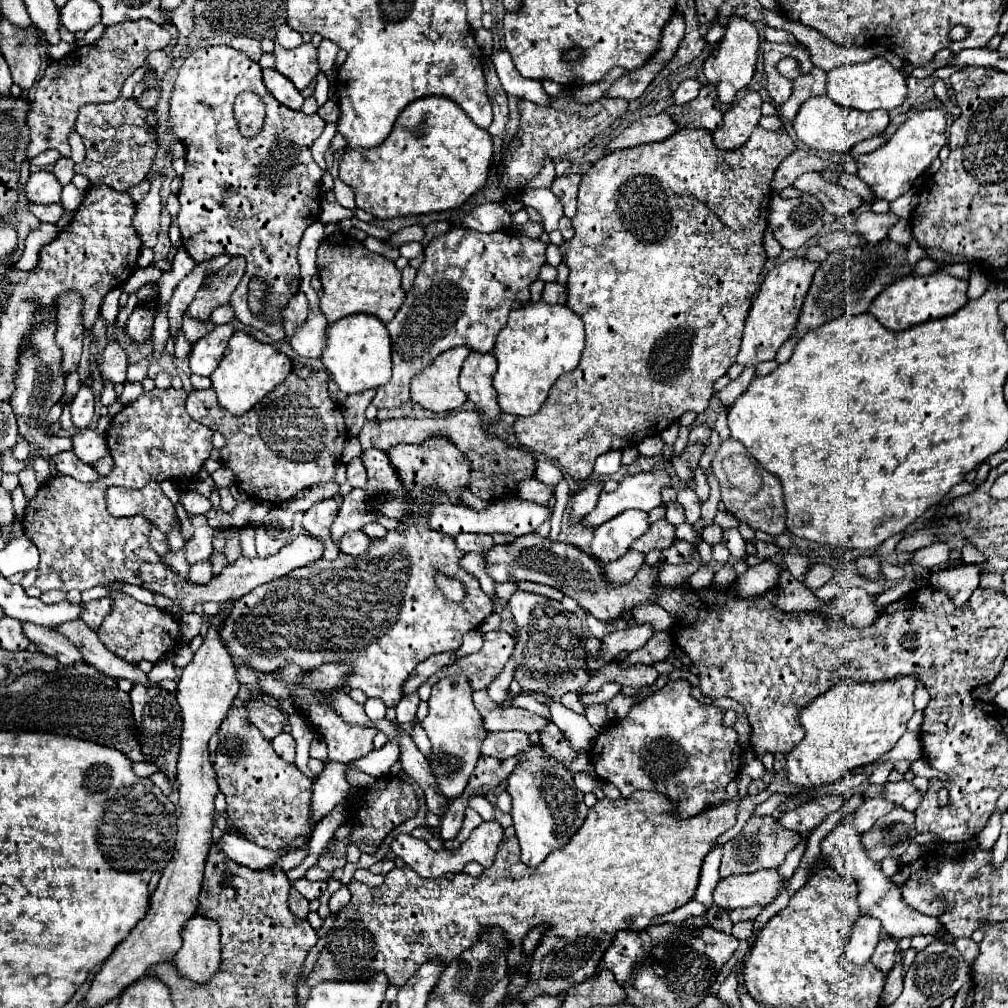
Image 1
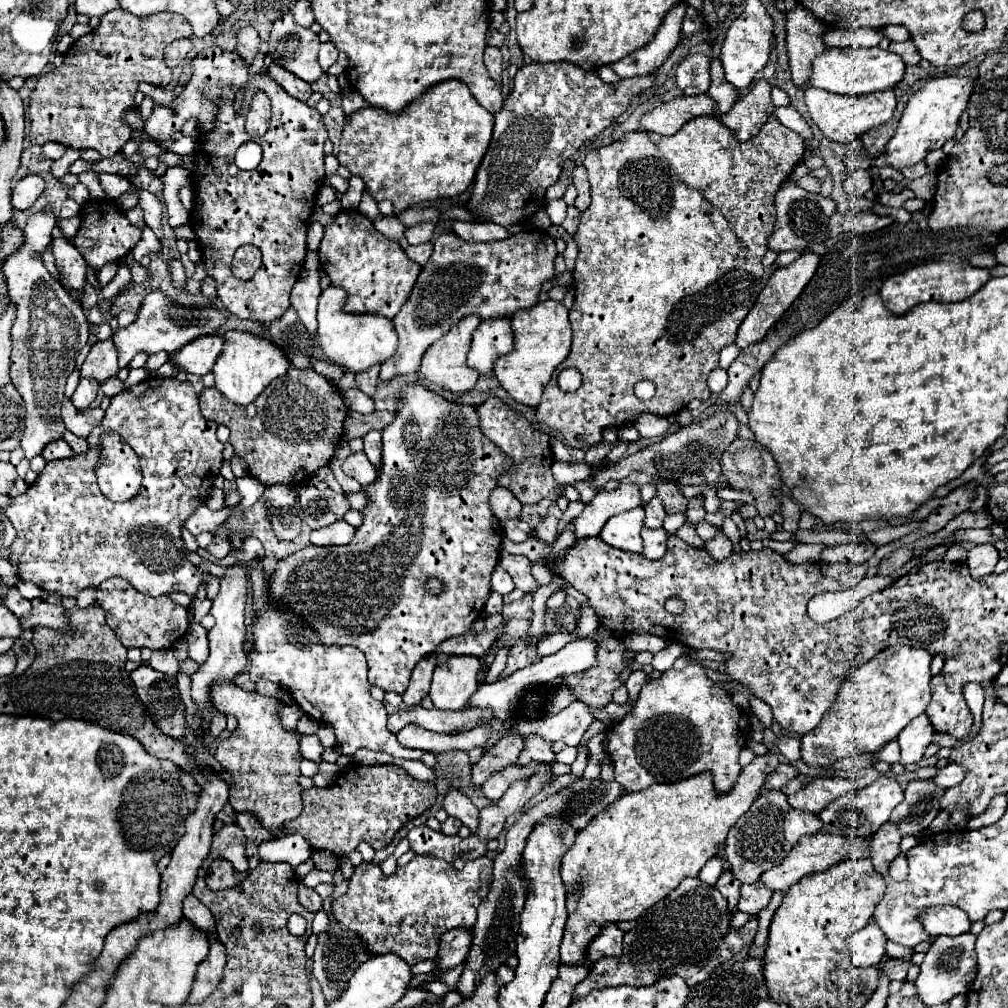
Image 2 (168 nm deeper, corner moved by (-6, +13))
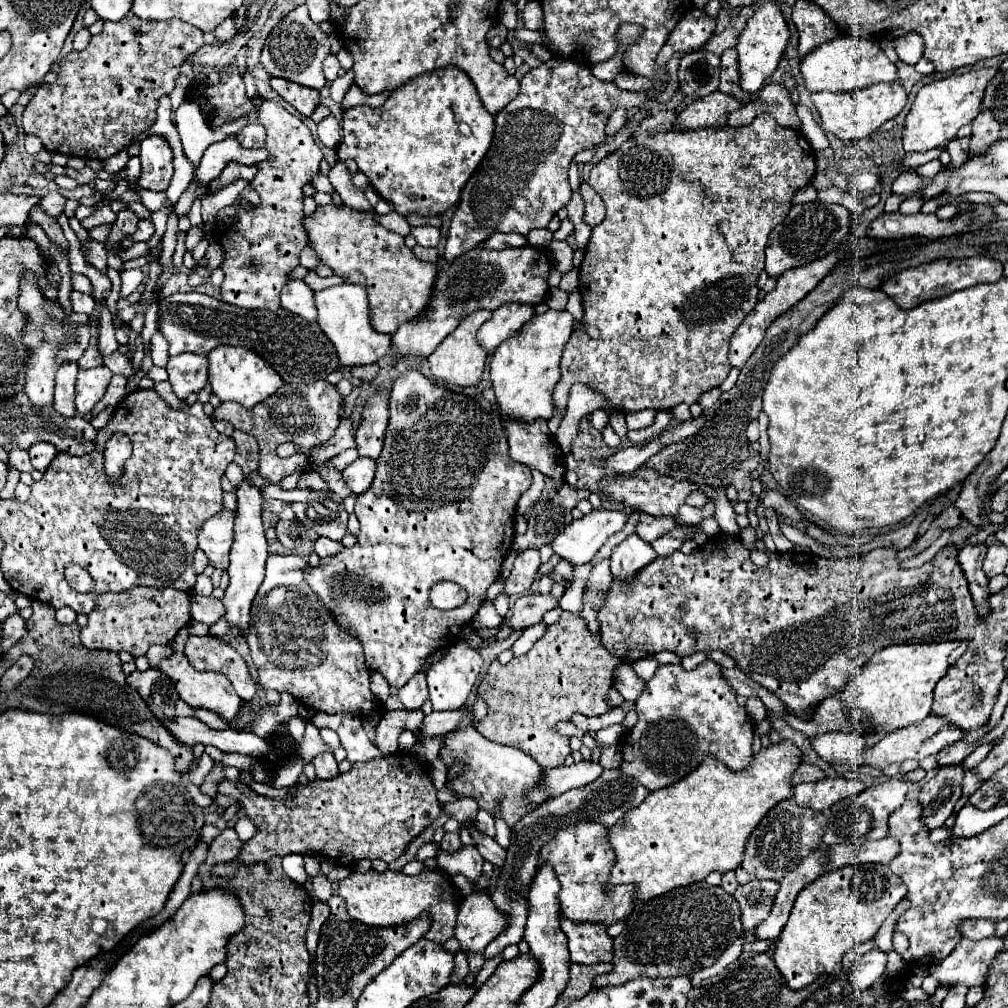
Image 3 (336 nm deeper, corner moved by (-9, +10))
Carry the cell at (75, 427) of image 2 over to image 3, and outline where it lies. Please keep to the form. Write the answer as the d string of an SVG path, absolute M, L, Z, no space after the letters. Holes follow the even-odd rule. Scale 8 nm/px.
M67 362L57 370L57 378L55 378L55 404L53 408L61 414L61 416L75 416L77 408L75 408L75 380L77 380L77 362Z

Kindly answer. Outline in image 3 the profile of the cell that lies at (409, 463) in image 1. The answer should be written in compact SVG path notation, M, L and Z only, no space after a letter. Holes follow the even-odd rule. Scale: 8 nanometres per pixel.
M411 370L401 374L395 384L393 384L393 392L389 396L389 426L387 426L387 434L385 434L385 448L381 452L381 456L377 458L377 472L375 472L375 480L371 484L371 488L363 494L357 496L355 502L355 514L359 518L359 526L361 532L357 536L357 544L351 548L343 548L343 552L329 556L329 558L321 558L319 566L307 566L303 570L303 578L305 582L311 586L311 590L317 594L319 602L329 610L329 614L333 616L335 624L347 632L353 634L361 646L363 646L363 654L365 654L365 666L371 672L379 672L391 688L401 688L407 684L407 680L421 670L425 658L441 648L451 648L451 644L455 644L457 640L461 640L461 632L463 626L467 626L473 616L477 614L477 610L481 608L487 588L499 578L499 570L501 564L507 556L507 552L511 550L513 538L515 538L515 508L517 508L517 500L521 498L521 494L531 486L531 470L529 466L511 460L509 456L509 446L507 446L507 436L503 432L501 426L501 418L499 412L495 410L495 406L485 400L485 398L471 398L471 396L463 396L457 392L451 392L449 388L437 386L435 382L427 380L421 372ZM435 496L463 496L463 500L459 502L447 502L441 504L439 508L435 508ZM439 578L449 578L453 582L457 582L461 588L467 590L469 598L461 608L453 608L453 610L437 610L429 604L429 588L439 580Z

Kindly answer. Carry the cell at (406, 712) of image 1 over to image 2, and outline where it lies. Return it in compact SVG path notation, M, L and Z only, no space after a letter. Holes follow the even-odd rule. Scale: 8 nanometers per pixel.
M428 655L428 657L424 657L424 659L420 659L416 663L416 667L412 669L410 685L402 693L402 699L404 699L406 707L418 705L428 695L428 691L430 691L430 677L432 677L434 667L436 667L436 657L434 655Z

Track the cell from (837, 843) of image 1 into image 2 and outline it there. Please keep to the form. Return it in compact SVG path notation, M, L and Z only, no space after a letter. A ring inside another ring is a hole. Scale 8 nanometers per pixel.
M938 905L938 907L928 907L924 909L924 915L920 917L924 929L938 937L938 935L950 935L950 937L956 937L956 935L962 935L962 933L968 933L972 923L968 921L968 915L954 907L954 905Z

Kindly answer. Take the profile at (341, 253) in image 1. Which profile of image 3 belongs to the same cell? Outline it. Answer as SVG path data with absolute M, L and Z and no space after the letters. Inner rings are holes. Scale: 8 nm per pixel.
M329 204L329 206L317 206L317 212L309 218L305 218L303 224L307 228L309 242L313 244L319 260L323 264L331 266L337 276L345 278L345 282L359 284L367 290L367 294L369 294L369 318L371 318L371 326L377 332L395 334L395 330L401 322L419 316L419 312L427 306L427 300L431 294L431 284L437 276L437 264L419 262L413 256L411 248L405 246L403 236L381 228L381 224L375 224L375 218L371 214L351 210L345 204Z

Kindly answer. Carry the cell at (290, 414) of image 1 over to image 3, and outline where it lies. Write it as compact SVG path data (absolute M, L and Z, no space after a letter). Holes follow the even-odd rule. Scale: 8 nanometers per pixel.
M315 380L311 384L283 384L273 396L259 402L251 410L243 408L235 402L221 402L211 418L231 422L235 430L251 434L259 442L259 468L257 472L269 482L277 484L285 476L293 474L299 468L305 468L311 460L309 452L315 446L323 446L339 426L339 408L341 408L341 394L335 386L327 384L325 380ZM291 442L295 444L297 452L289 458L277 456L277 446Z

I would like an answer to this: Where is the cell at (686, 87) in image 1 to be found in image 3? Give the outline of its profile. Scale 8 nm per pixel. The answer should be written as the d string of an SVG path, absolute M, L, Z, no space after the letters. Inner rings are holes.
M707 50L685 54L679 64L679 82L683 94L703 98L719 86L719 56Z

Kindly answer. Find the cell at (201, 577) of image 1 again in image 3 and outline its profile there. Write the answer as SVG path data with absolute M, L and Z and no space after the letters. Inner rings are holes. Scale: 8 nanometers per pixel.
M221 510L199 530L199 548L207 554L213 568L225 570L229 566L229 548L233 544L235 512Z

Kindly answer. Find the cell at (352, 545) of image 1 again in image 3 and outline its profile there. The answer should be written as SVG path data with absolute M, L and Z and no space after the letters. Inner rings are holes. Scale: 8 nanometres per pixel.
M319 536L317 542L315 542L315 552L325 558L325 556L335 556L337 552L341 552L345 546L341 542L335 542L331 538L325 538L325 536Z

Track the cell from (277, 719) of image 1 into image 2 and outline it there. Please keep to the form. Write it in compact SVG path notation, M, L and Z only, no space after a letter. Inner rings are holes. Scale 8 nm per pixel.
M292 703L292 705L288 705L288 707L284 707L282 711L280 711L282 715L282 725L284 725L284 729L296 729L296 725L298 725L298 721L300 721L300 717L304 715L304 711L296 705L296 703Z

